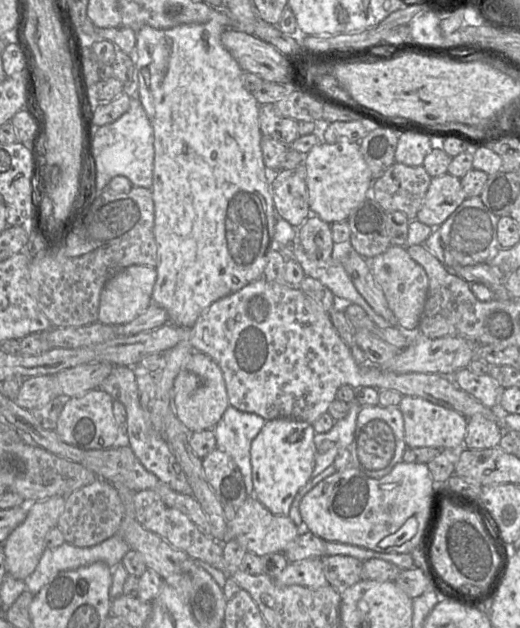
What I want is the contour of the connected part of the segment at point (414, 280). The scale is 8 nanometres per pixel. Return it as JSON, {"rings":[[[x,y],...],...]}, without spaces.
{"rings":[[[391,245],[385,252],[372,258],[370,269],[377,286],[383,292],[388,306],[396,318],[396,326],[406,333],[417,332],[428,293],[428,277],[423,267],[409,256],[406,247]]]}

